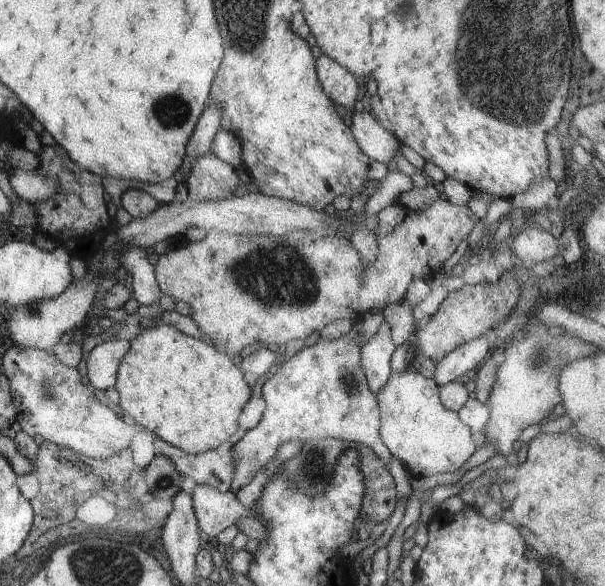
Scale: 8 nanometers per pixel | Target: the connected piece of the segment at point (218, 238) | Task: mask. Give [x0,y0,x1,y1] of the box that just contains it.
[153,199,481,355]

